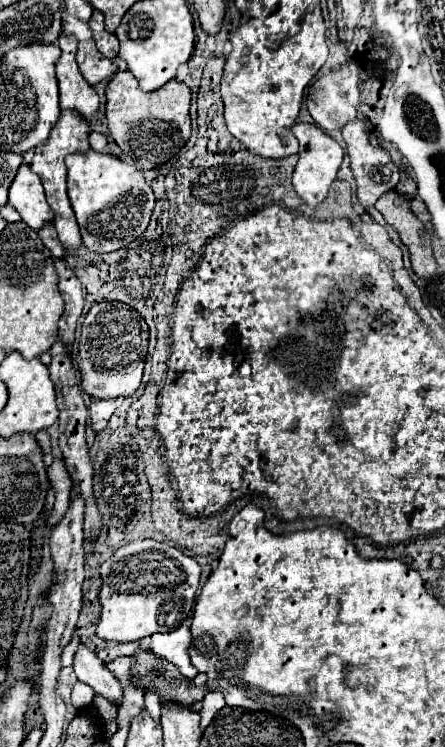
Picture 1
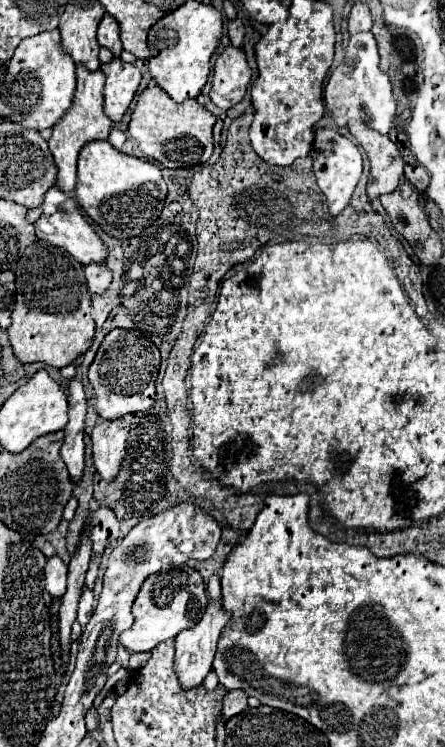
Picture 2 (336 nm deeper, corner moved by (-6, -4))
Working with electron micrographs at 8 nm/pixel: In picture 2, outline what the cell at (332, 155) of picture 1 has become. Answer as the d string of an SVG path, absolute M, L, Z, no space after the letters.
M319 128L319 130L315 130L315 142L311 148L311 158L313 158L313 172L317 176L317 184L327 198L329 214L339 216L343 212L343 208L349 204L353 190L361 178L363 156L361 156L357 144L353 144L349 138L345 138L337 130Z

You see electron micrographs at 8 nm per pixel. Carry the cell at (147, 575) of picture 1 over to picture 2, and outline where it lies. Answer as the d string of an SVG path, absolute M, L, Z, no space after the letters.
M191 566L183 568L171 568L171 572L157 572L151 574L133 604L133 614L135 614L135 624L125 630L119 640L129 652L151 652L155 646L159 646L165 640L175 638L181 630L193 628L207 606L207 590L205 582L199 576L197 570Z

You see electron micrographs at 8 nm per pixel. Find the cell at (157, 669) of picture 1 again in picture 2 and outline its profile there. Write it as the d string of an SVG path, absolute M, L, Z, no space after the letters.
M231 690L231 692L227 692L227 696L223 700L223 716L231 718L231 716L243 712L247 708L247 698L249 696L243 690Z

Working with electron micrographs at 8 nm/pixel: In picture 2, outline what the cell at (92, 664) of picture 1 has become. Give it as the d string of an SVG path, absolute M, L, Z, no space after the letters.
M83 586L79 606L77 606L77 622L81 624L81 628L85 628L87 620L91 618L91 612L93 612L93 590Z

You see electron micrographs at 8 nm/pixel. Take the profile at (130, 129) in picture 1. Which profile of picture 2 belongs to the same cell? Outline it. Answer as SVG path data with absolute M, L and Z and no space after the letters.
M149 86L141 92L141 96L137 100L137 106L135 106L131 122L129 122L129 136L139 142L139 150L145 156L153 158L163 168L195 168L195 166L205 164L209 160L209 156L213 154L213 126L215 126L215 122L217 122L217 118L207 108L199 106L197 100L185 100L185 102L177 104L159 86Z

